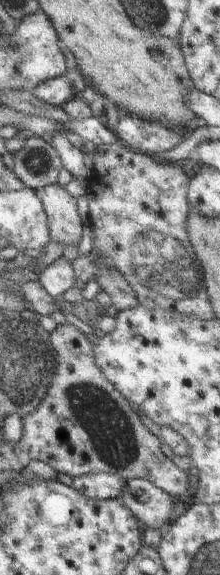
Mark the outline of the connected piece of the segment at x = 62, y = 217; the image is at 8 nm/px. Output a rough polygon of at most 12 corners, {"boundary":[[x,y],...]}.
{"boundary":[[57,183],[38,196],[51,242],[80,242],[78,200]]}

